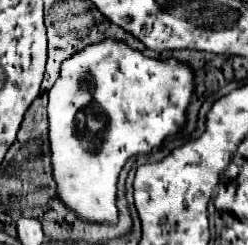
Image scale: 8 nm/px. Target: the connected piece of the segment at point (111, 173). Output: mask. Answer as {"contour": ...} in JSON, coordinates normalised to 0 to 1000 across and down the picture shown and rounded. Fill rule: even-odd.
{"contour":[[[407,163],[391,180],[343,188],[286,237],[246,253],[238,318],[198,367],[190,490],[198,490],[198,604],[214,727],[230,751],[230,808],[335,906],[359,914],[464,914],[472,906],[472,727],[504,661],[560,629],[609,620],[681,547],[714,547],[754,498],[754,441],[786,335],[762,278],[706,237],[625,245],[577,229],[488,163]]]}

